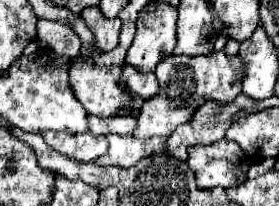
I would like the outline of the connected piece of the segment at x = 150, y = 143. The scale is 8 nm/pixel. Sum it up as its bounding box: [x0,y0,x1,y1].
[94,134,166,168]

